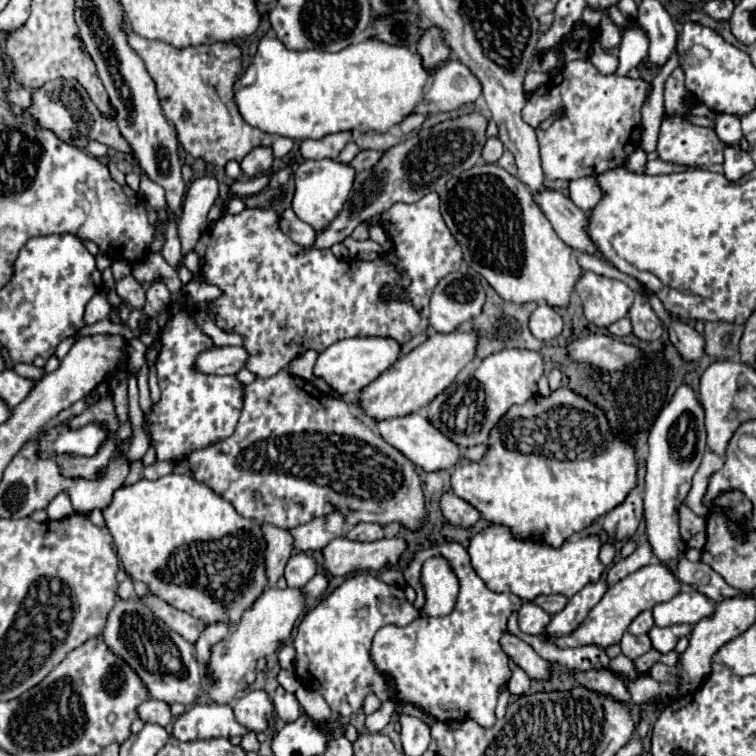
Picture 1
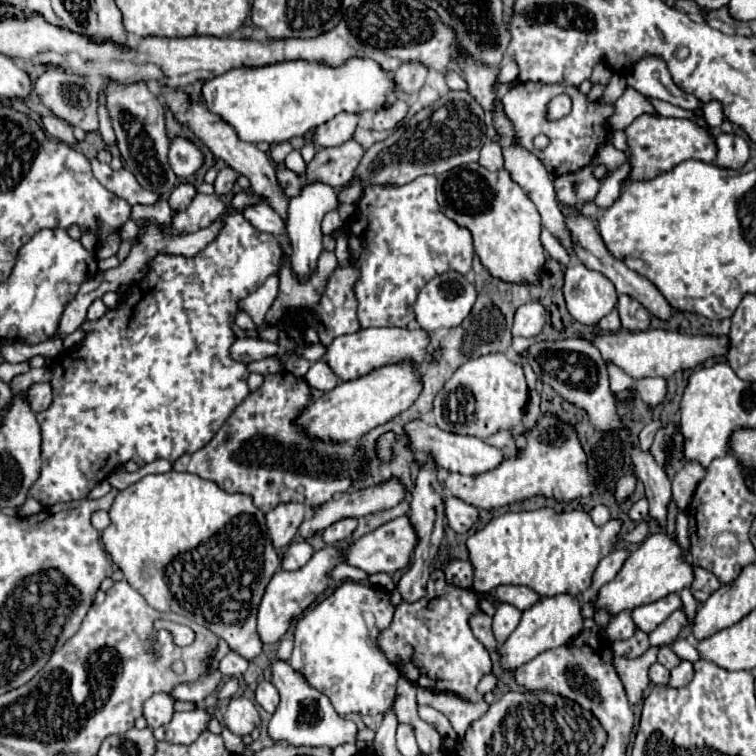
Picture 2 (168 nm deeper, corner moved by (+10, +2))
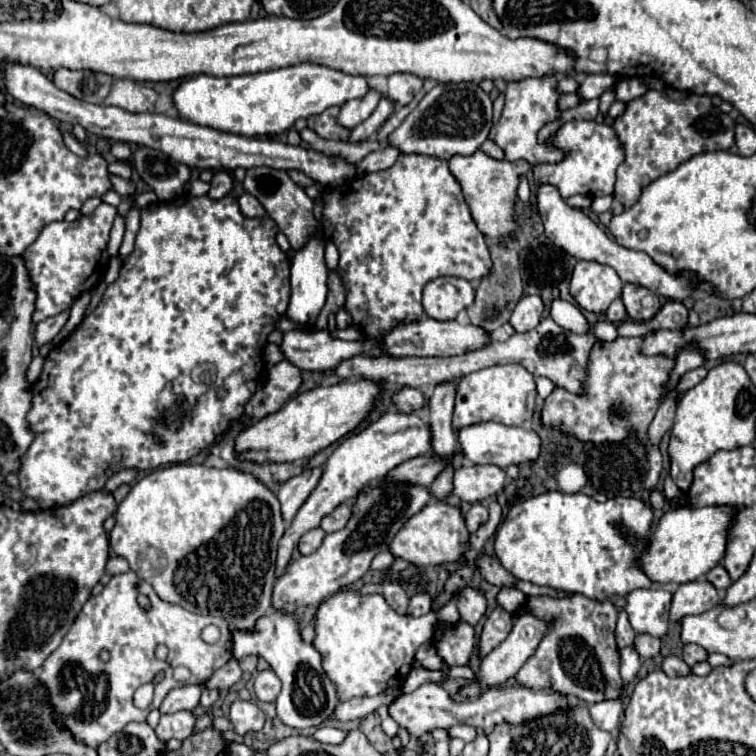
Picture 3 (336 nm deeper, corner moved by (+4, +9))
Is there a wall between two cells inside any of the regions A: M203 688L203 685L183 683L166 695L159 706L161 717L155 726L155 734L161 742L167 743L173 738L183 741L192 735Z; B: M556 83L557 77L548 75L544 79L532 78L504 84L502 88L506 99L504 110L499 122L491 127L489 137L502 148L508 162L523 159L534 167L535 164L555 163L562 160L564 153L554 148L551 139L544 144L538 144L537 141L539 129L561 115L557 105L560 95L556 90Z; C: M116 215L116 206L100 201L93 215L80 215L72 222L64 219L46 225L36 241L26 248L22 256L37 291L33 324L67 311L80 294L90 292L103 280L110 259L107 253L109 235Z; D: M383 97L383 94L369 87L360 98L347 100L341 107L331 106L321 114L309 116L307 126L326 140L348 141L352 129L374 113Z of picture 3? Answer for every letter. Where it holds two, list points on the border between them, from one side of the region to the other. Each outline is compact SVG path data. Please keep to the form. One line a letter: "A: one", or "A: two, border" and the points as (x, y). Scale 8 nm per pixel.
A: two, border (195, 712), (178, 710), (161, 714)
B: one
C: one
D: two, border (341, 107), (337, 113), (336, 120), (343, 127), (348, 127), (351, 130)

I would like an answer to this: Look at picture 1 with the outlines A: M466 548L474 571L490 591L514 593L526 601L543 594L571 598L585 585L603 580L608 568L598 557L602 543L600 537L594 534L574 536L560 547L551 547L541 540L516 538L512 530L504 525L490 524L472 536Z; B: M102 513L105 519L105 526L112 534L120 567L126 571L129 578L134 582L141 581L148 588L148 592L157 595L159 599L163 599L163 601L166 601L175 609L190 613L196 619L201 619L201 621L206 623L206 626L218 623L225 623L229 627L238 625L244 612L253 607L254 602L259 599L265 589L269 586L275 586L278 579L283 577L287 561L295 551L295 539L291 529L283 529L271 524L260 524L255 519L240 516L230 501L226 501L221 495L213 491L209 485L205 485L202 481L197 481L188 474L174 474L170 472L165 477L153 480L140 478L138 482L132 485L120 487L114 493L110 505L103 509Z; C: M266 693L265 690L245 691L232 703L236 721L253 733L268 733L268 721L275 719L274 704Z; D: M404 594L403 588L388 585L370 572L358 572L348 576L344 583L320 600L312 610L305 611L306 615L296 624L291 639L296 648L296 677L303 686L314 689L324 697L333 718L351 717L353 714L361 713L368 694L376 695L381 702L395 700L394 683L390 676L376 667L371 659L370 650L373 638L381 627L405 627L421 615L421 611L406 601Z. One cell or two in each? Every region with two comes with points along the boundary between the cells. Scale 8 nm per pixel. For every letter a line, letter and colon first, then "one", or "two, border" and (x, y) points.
A: one
B: two, border (262, 524), (261, 531), (266, 545), (264, 549), (264, 572), (269, 585)
C: one
D: one

